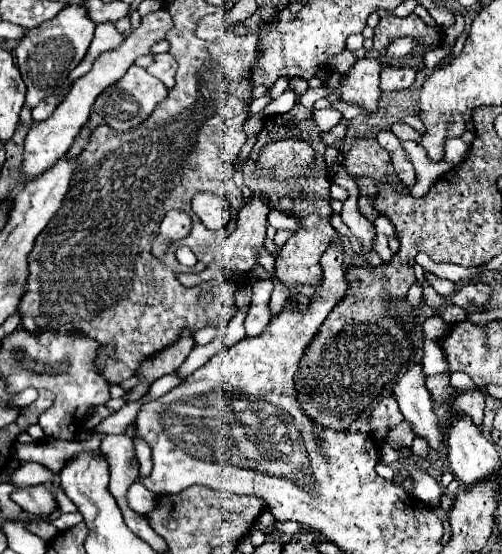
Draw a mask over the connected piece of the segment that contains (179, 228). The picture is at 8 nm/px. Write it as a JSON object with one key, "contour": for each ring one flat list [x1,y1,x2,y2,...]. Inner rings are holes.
{"contour":[[170,210,166,213,161,225,159,225,159,233,157,233,157,239,163,241,177,241,177,239,183,239,191,229,191,219,187,217,187,214,179,210]]}

